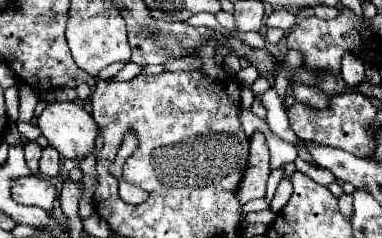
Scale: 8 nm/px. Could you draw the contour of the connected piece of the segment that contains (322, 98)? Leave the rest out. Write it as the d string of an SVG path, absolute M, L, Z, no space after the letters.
M291 84L293 96L297 102L305 102L315 108L327 108L329 106L329 94L317 90L315 86L303 86L303 84Z

